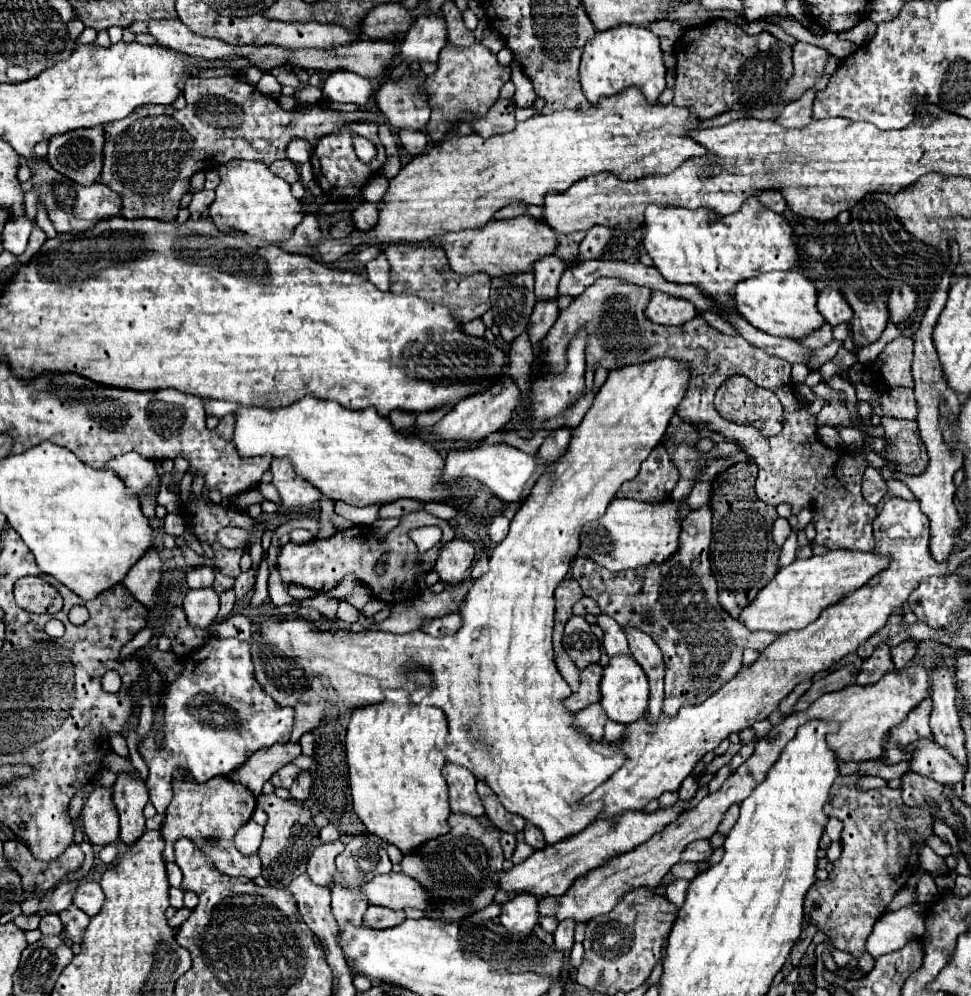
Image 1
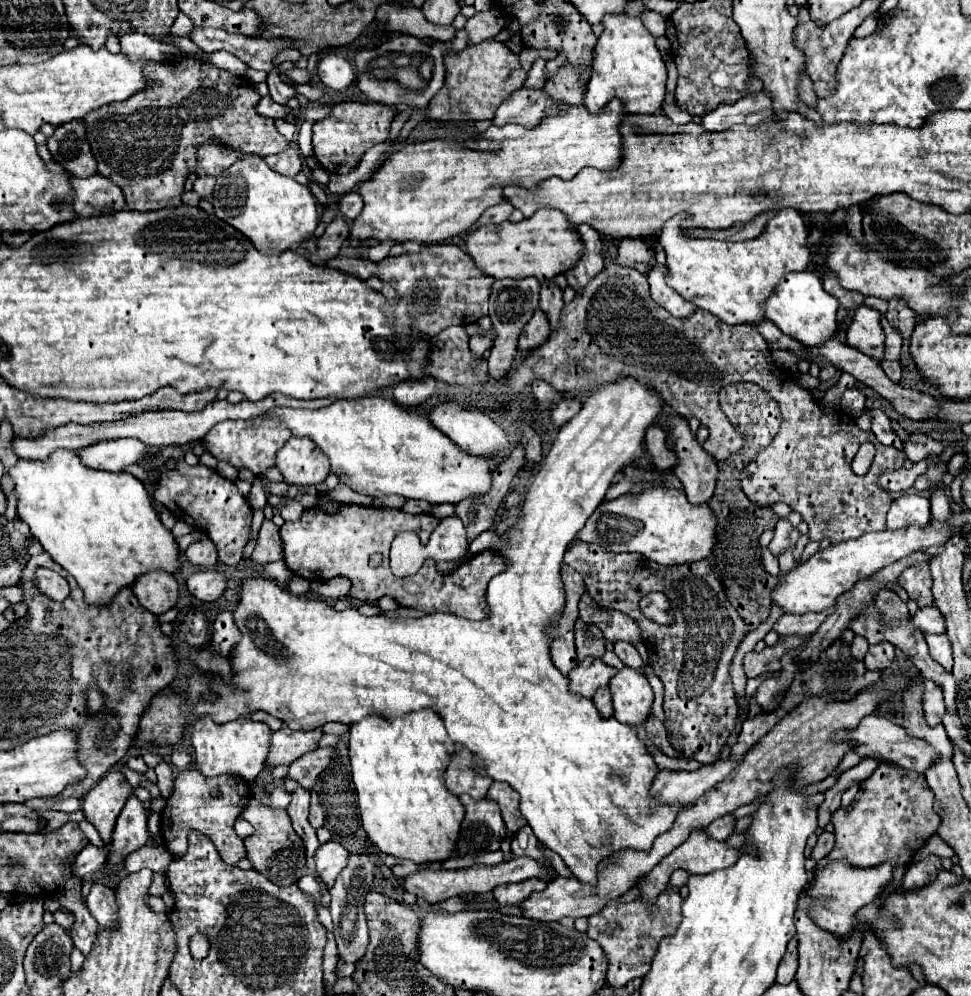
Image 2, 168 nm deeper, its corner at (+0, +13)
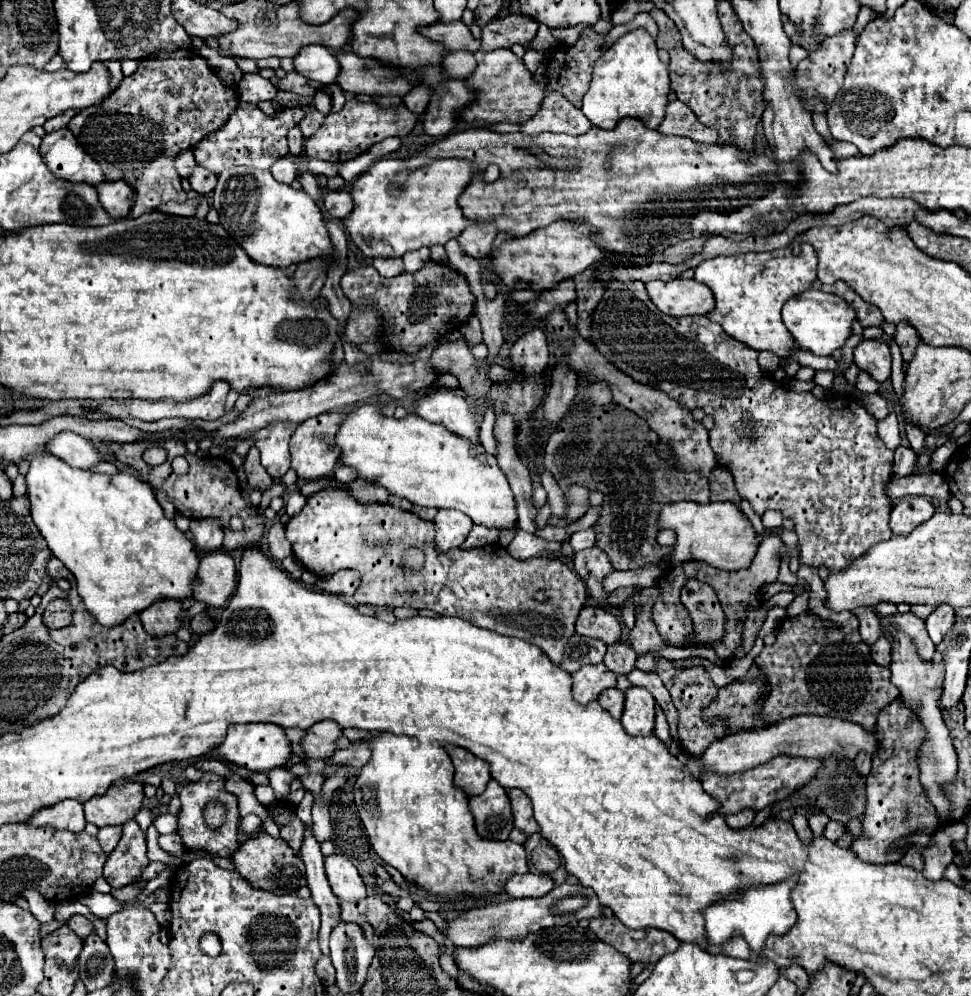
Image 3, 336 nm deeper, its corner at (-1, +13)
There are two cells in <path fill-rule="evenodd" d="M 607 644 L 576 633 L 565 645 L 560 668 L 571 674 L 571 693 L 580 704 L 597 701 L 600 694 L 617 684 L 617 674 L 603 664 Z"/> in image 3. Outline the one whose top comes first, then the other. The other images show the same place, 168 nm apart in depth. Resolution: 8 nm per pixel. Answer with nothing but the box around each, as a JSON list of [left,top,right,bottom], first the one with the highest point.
[[560,633,607,674],[571,663,617,704]]

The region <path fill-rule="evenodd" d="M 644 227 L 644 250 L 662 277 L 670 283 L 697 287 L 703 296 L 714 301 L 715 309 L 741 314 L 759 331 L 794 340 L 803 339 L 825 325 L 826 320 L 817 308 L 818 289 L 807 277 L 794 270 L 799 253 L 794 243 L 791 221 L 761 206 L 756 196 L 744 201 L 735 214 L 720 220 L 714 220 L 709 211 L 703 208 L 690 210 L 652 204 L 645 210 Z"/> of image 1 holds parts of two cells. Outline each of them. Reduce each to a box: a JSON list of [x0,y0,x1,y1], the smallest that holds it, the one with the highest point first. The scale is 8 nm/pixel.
[[642,196,799,313],[735,270,825,339]]

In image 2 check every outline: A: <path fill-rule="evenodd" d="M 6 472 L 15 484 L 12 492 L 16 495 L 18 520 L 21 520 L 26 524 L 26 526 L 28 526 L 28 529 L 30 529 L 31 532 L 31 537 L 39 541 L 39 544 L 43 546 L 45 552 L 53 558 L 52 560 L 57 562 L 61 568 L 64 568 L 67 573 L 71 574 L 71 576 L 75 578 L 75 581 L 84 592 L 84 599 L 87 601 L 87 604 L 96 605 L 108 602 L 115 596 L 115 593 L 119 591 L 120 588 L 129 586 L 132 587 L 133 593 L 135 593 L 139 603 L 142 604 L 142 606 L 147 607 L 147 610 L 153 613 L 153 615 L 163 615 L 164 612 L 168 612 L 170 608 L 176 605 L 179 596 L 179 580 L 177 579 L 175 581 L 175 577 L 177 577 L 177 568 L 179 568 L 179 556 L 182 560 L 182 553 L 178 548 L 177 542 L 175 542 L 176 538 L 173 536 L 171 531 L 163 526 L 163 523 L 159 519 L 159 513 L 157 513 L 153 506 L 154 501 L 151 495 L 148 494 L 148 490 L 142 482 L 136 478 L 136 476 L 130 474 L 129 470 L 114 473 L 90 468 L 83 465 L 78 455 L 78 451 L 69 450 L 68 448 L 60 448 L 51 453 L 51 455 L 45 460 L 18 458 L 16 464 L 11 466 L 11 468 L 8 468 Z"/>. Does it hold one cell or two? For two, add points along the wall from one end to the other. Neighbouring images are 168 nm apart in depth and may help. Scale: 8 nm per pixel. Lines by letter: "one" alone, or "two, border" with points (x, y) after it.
A: two, border (175, 574), (161, 568), (151, 568), (139, 575), (132, 582), (132, 586)

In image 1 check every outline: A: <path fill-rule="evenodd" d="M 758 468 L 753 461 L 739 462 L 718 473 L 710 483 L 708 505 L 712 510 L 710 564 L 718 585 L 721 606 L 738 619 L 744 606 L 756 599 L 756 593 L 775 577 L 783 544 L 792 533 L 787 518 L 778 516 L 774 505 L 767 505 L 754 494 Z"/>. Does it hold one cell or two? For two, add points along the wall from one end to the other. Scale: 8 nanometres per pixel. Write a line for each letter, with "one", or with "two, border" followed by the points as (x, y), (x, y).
A: two, border (778, 516), (772, 525), (771, 535), (772, 540), (780, 548)

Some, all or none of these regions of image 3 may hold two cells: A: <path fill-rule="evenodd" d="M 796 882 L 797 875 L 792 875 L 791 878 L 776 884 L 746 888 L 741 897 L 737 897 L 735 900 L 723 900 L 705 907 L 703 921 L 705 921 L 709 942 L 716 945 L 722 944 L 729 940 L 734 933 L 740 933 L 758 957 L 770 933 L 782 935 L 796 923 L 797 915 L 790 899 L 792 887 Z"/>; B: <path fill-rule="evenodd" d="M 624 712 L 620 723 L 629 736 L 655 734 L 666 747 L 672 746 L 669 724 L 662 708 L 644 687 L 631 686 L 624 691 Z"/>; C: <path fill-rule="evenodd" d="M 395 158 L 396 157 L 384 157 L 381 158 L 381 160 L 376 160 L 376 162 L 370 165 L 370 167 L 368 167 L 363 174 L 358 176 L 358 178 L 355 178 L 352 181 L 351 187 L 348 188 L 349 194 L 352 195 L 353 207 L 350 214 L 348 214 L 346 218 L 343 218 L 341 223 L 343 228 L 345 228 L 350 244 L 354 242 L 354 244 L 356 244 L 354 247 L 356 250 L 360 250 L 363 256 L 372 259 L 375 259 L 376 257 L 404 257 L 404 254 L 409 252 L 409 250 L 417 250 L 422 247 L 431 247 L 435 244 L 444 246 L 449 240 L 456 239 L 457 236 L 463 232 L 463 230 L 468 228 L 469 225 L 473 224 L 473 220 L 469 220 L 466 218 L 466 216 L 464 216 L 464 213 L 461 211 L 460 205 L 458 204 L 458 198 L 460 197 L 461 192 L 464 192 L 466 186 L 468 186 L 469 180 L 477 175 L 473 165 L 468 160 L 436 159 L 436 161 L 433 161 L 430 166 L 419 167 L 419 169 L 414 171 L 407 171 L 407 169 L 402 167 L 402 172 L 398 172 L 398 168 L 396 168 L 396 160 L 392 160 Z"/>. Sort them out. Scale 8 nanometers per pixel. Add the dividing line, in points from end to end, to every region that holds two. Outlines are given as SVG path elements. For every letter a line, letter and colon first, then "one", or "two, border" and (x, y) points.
A: one
B: two, border (655, 703), (654, 718), (653, 733)
C: one

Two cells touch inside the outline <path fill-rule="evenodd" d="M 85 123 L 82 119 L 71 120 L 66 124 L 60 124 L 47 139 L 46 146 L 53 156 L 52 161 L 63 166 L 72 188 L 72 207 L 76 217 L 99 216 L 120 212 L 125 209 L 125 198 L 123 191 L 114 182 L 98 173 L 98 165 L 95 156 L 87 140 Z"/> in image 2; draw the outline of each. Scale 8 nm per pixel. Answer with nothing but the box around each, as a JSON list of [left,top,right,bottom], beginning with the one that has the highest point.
[[46,119,98,178],[69,173,125,217]]

